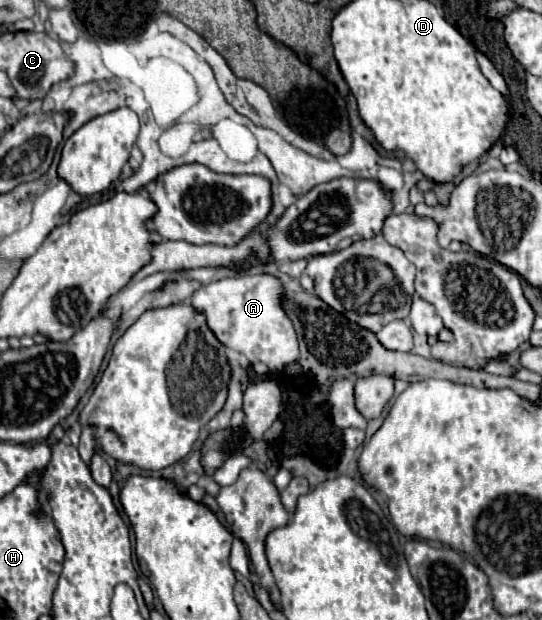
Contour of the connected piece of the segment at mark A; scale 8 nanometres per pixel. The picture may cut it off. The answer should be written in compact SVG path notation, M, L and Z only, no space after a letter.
M240 274L202 286L192 294L192 306L206 314L210 330L224 346L244 354L250 364L264 362L270 372L280 372L300 356L294 324L282 308L282 292L284 284L278 276Z

